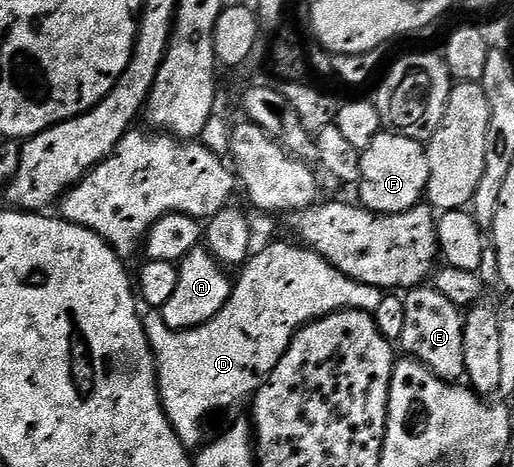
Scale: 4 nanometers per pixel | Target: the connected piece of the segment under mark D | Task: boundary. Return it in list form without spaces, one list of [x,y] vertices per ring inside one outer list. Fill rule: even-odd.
[[[272,242],[265,250],[257,249],[239,271],[228,302],[206,324],[192,330],[171,330],[159,312],[143,315],[144,331],[156,357],[156,382],[160,385],[160,403],[183,446],[196,448],[205,441],[204,421],[215,410],[228,410],[240,401],[251,399],[265,378],[282,360],[286,348],[296,331],[316,318],[324,318],[335,310],[367,310],[375,312],[382,304],[385,291],[376,286],[362,284],[334,268],[321,254],[303,245],[291,246],[288,242]]]

